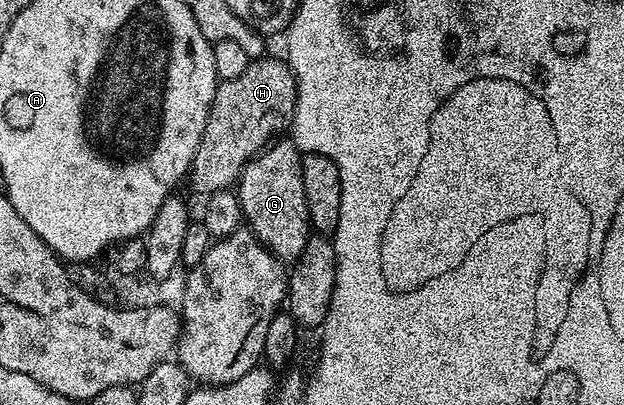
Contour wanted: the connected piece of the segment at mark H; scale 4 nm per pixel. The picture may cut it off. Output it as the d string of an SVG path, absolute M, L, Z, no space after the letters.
M266 55L251 60L240 77L219 82L204 125L204 137L188 172L188 184L199 197L233 188L246 164L289 128L294 114L297 79L289 64L278 59Z

